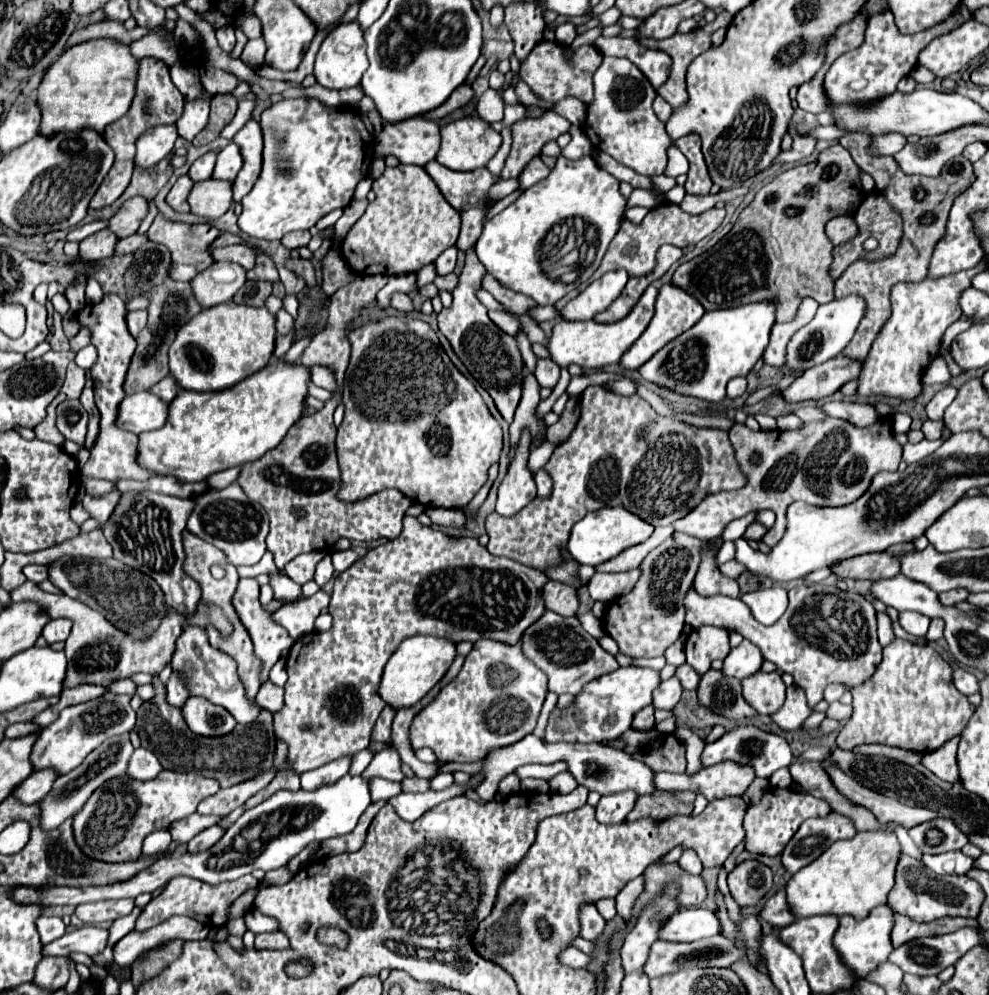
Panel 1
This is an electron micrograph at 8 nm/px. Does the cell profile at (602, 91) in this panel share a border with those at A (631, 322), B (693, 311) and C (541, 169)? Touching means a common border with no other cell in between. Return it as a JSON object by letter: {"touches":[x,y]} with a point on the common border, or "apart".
{"A":"apart","B":"apart","C":"apart"}

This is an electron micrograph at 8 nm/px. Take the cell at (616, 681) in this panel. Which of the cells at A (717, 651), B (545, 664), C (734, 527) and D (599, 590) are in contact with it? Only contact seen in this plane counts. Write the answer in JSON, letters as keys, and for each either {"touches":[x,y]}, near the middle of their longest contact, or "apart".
{"A":"apart","B":{"touches":[597,678]},"C":"apart","D":"apart"}

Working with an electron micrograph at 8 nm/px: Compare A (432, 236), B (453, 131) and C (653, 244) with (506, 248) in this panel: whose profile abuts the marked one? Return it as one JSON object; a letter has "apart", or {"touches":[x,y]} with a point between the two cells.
{"A":"apart","B":"apart","C":{"touches":[607,248]}}

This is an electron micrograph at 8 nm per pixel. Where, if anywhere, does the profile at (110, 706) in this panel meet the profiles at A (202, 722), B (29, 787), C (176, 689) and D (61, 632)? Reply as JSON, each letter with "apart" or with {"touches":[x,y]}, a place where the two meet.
{"A":"apart","B":{"touches":[49,768]},"C":"apart","D":"apart"}

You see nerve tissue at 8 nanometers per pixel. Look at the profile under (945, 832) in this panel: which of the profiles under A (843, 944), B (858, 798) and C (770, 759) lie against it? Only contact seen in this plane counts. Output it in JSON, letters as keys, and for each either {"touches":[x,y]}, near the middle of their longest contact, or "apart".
{"A":"apart","B":{"touches":[923,822]},"C":"apart"}

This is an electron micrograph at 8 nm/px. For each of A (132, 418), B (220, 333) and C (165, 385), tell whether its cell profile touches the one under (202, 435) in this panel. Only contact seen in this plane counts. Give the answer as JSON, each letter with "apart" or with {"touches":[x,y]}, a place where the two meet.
{"A":{"touches":[159,426]},"B":{"touches":[228,387]},"C":{"touches":[175,397]}}

